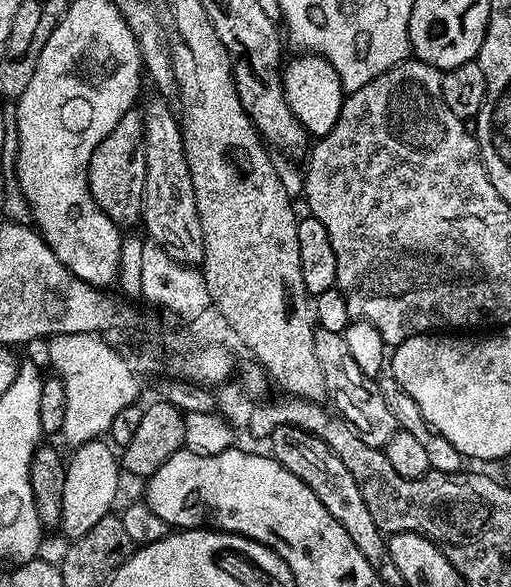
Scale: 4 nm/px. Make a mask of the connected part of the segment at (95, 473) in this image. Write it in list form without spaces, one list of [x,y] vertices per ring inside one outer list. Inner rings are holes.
[[[107,440],[87,441],[79,446],[67,462],[62,483],[62,515],[58,526],[68,539],[84,537],[98,523],[113,512],[112,504],[116,501],[116,492],[120,489],[122,465],[114,454],[113,446]]]

